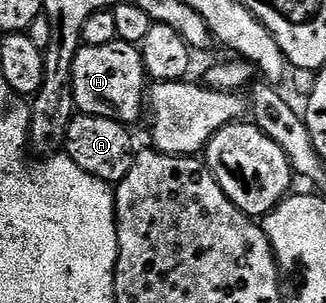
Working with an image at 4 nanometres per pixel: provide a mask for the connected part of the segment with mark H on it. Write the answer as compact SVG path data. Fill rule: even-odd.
M114 42L97 47L81 46L74 57L74 101L76 110L82 115L106 117L125 125L133 125L146 111L146 92L150 87L144 59L139 46Z

